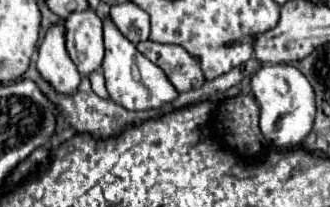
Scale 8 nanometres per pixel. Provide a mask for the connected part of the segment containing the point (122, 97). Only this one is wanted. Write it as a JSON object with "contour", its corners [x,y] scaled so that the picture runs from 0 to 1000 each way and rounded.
{"contour":[[[333,92],[315,101],[315,217],[321,217],[321,275],[309,304],[309,343],[339,488],[364,498],[394,536],[442,536],[442,527],[485,527],[491,507],[521,498],[539,469],[539,440],[509,391],[503,353],[479,314],[430,275],[412,217],[394,208],[358,140],[345,140],[345,111]]]}

